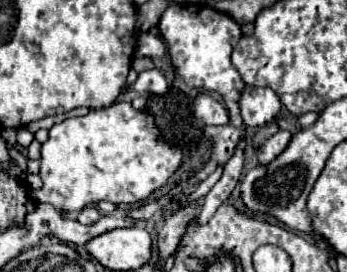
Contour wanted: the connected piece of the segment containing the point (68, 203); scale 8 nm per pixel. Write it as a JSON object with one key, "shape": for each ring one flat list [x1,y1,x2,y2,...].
{"shape":[[115,102,115,104,107,106,107,108,91,110,87,116,81,116,81,118,67,118,67,120,55,124,55,126,49,130,49,138,47,138,47,142,41,146,41,172,39,172,39,174,41,174,43,186,41,186,39,190,31,190,31,198,33,198,35,202,47,202,47,204,55,206,57,210,81,210,81,208,85,208,87,204,97,204,99,200,107,200,107,202,113,202,113,204,121,204,121,202,133,204,133,202,139,202,139,200,147,198,153,190,161,188,161,186,167,182,167,178,179,168,179,164,181,164,181,150,159,140,159,130,155,128,151,114,147,114,147,112,143,112,143,110,133,110,131,104,127,104,127,102]]}

